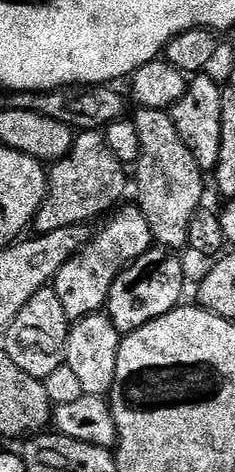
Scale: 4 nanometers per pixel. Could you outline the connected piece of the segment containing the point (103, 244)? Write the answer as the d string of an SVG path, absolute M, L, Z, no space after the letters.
M121 204L104 223L97 233L95 230L91 234L88 244L81 247L56 276L54 288L58 291L58 299L69 322L75 323L92 313L101 312L107 306L114 279L118 279L120 272L130 263L134 263L134 259L146 255L146 251L153 248L152 233L144 224L139 205Z

